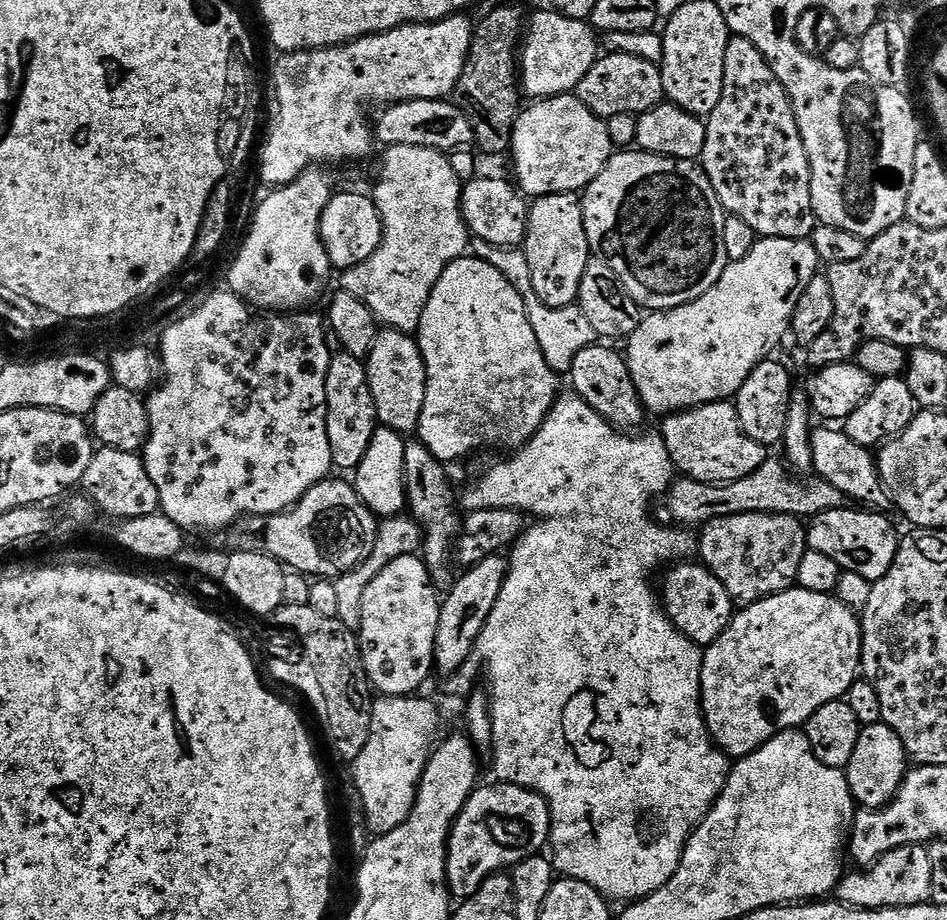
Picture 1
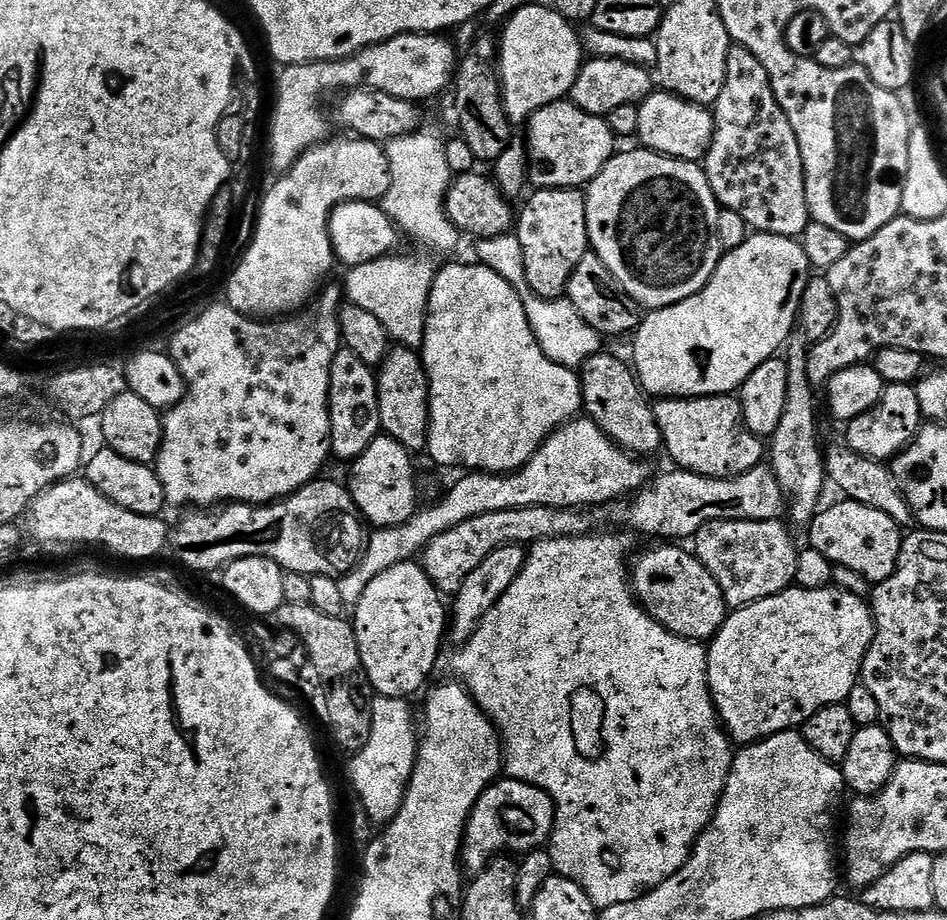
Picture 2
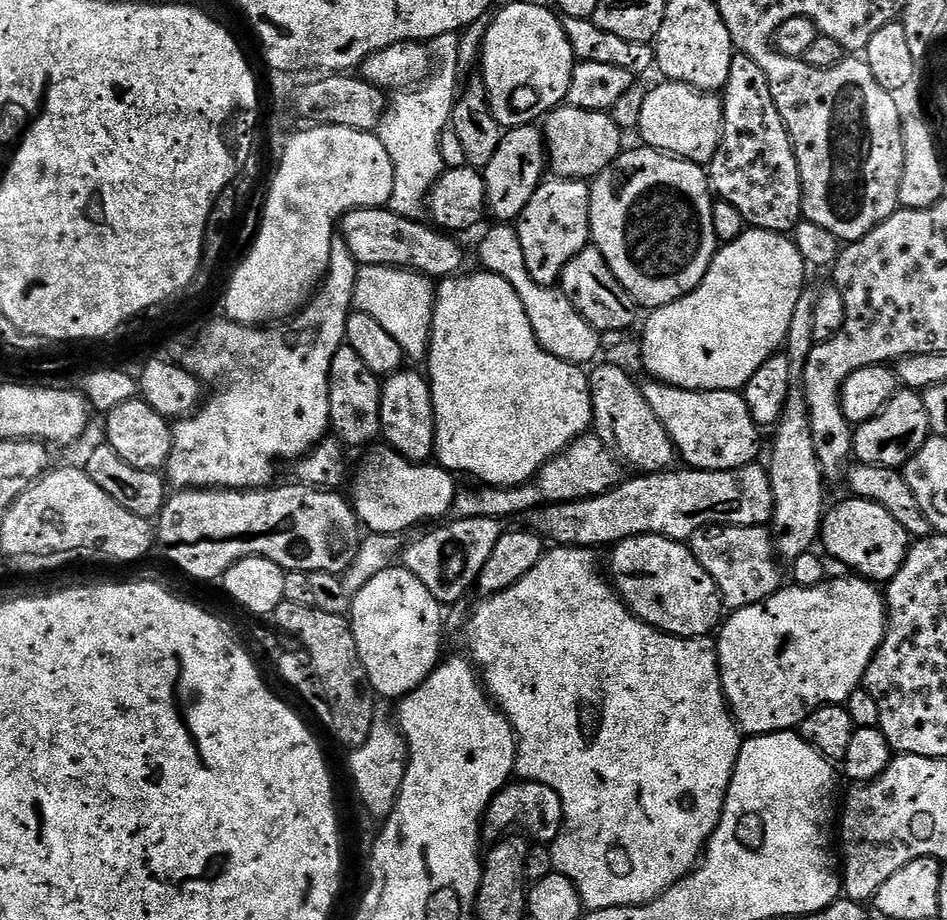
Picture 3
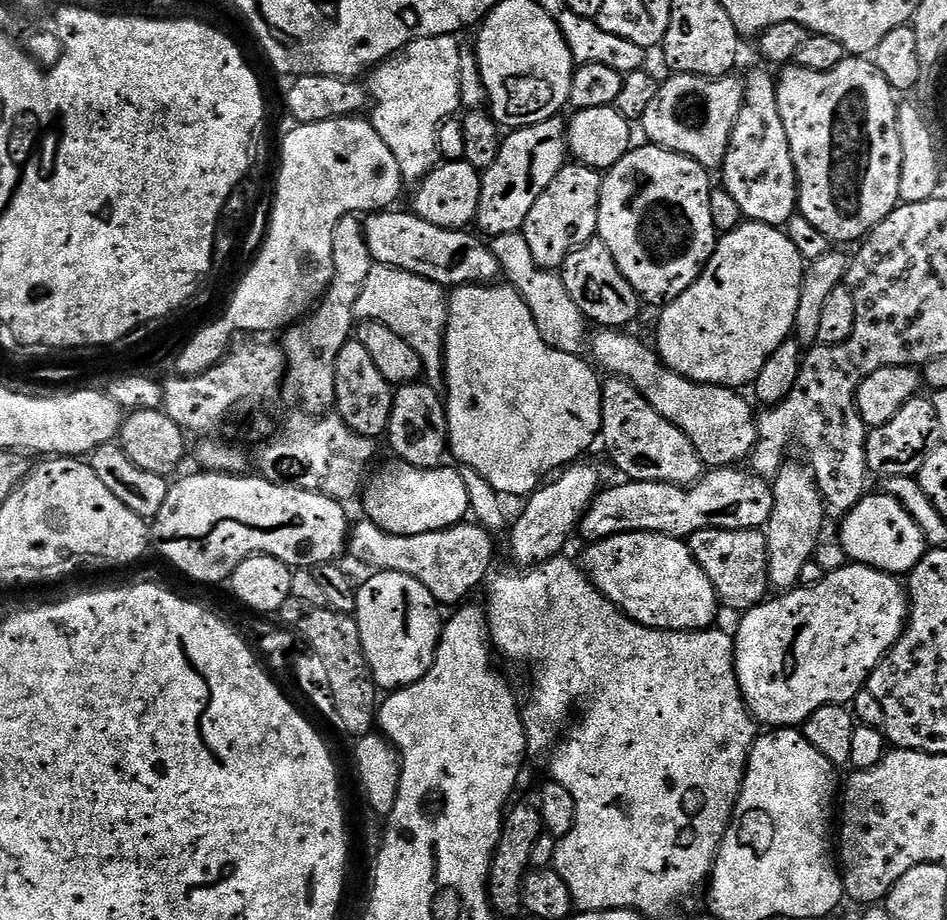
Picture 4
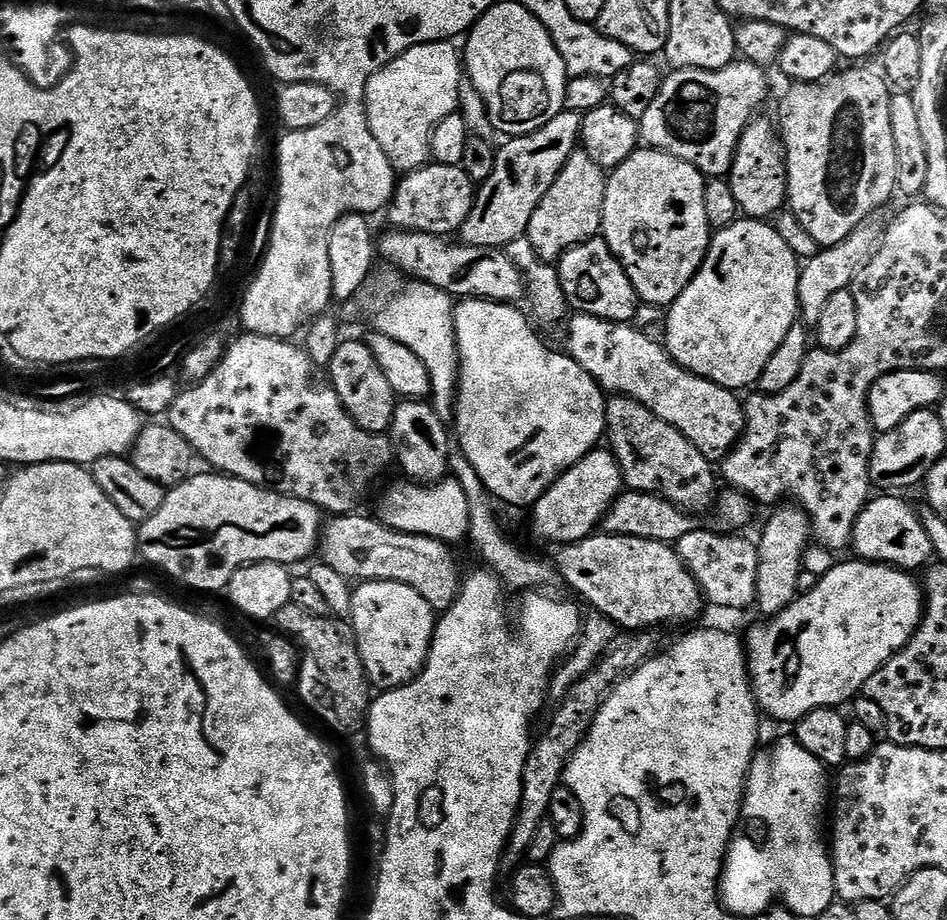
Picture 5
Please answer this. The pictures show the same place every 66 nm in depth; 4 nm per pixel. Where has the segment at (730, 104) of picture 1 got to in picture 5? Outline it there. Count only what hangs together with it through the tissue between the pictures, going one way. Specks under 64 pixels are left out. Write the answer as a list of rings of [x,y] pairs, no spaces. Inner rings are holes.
[[[753,119],[748,125],[748,131],[742,134],[738,142],[738,150],[734,154],[732,171],[726,179],[730,190],[734,190],[734,198],[738,198],[738,206],[745,217],[767,221],[775,217],[788,202],[788,153],[784,151],[784,141],[781,133],[768,120]]]

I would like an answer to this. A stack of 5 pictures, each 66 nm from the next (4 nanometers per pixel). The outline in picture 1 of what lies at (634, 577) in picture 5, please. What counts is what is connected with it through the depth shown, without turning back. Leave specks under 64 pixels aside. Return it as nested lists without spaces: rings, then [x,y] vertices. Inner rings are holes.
[[[680,562],[668,572],[662,588],[662,607],[669,620],[683,636],[701,646],[713,644],[728,628],[734,615],[731,594],[714,578],[714,574],[703,563]]]

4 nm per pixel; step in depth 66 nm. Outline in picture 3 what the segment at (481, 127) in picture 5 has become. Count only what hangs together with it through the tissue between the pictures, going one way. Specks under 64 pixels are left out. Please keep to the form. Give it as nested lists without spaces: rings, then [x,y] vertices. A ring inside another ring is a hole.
[[[493,11],[487,12],[482,14],[477,22],[464,29],[462,33],[442,34],[437,40],[431,41],[430,51],[436,65],[427,81],[417,87],[397,91],[391,97],[388,115],[380,123],[378,135],[382,146],[386,146],[386,154],[390,154],[390,162],[394,162],[394,194],[389,198],[387,207],[400,216],[411,220],[420,220],[423,217],[423,212],[425,215],[426,209],[429,207],[432,187],[440,181],[440,175],[446,170],[440,153],[440,133],[449,127],[452,111],[458,99],[458,89],[461,87],[460,76],[456,73],[456,68],[460,73],[466,74],[465,76],[471,75],[470,72],[475,66],[477,69],[482,56],[485,36],[489,32],[490,26],[493,25],[494,16]]]

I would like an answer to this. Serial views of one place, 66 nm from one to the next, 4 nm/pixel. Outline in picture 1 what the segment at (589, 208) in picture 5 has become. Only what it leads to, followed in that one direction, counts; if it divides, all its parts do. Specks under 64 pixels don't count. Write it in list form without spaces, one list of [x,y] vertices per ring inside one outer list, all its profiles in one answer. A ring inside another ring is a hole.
[[[571,192],[535,197],[528,210],[528,229],[522,250],[526,254],[526,262],[530,262],[530,282],[534,282],[534,294],[538,294],[538,298],[542,298],[542,302],[551,308],[573,307],[579,301],[582,274],[586,274],[590,259],[581,197]]]

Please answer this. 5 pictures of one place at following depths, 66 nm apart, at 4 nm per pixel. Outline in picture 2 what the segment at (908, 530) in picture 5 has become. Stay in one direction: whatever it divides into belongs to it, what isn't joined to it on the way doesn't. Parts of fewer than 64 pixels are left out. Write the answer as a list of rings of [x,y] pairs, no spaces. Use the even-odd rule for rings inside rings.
[[[847,498],[839,502],[841,504],[832,504],[828,509],[825,507],[817,511],[807,529],[807,543],[818,550],[818,554],[826,554],[832,565],[854,570],[870,582],[890,578],[890,574],[894,574],[900,553],[901,525],[896,524],[890,514],[874,510],[874,506],[862,506]]]

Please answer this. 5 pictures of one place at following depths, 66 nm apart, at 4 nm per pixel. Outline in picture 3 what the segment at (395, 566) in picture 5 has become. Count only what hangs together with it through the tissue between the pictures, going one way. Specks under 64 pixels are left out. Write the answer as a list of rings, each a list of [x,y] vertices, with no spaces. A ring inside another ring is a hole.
[[[494,516],[449,519],[433,527],[436,529],[426,533],[421,540],[416,540],[413,544],[411,541],[403,549],[402,567],[410,570],[410,574],[414,574],[414,578],[418,578],[418,582],[422,582],[422,586],[426,586],[430,594],[434,594],[441,606],[456,604],[468,591],[473,591],[482,568],[490,561],[495,544],[506,531],[505,525],[500,524],[503,523]]]

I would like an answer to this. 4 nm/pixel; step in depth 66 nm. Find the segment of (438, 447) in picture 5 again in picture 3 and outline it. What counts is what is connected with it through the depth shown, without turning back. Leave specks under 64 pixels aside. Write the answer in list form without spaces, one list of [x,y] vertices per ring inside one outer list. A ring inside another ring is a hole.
[[[401,370],[387,377],[380,389],[380,430],[387,447],[413,462],[428,462],[436,450],[436,415],[432,401],[432,386],[425,373]]]

